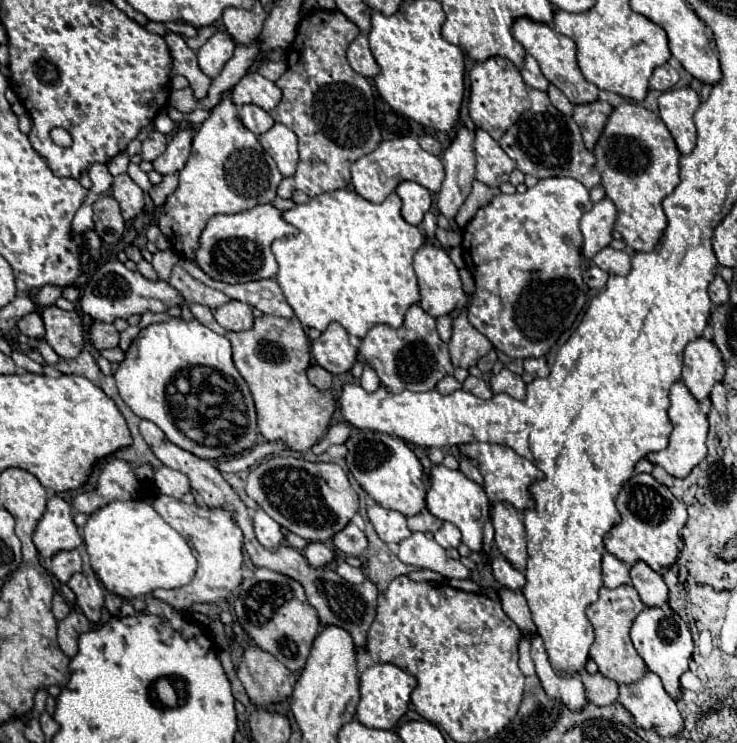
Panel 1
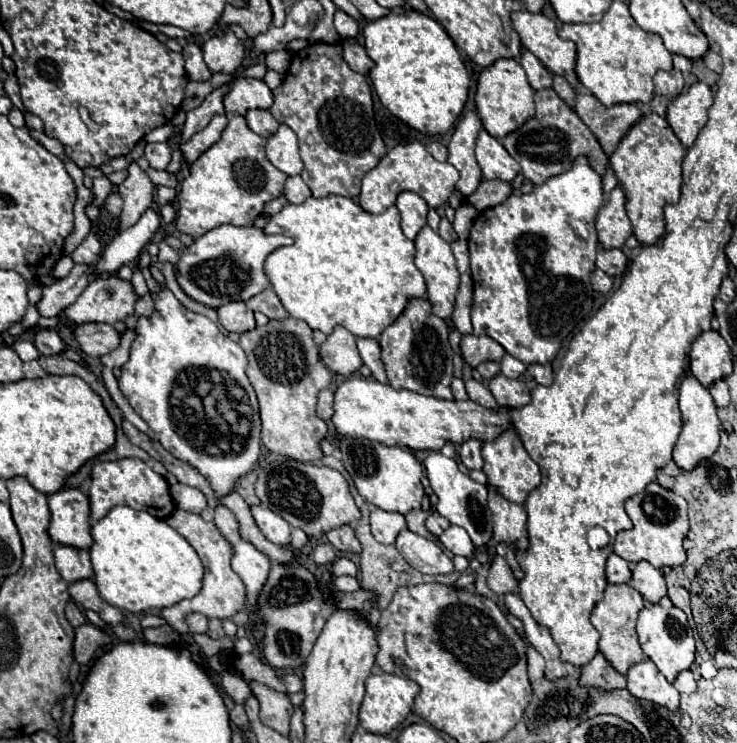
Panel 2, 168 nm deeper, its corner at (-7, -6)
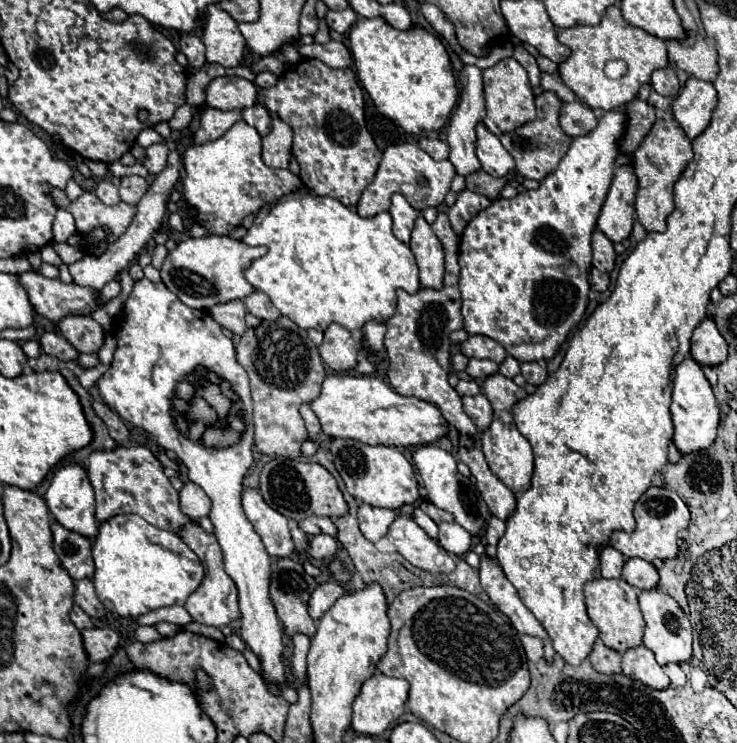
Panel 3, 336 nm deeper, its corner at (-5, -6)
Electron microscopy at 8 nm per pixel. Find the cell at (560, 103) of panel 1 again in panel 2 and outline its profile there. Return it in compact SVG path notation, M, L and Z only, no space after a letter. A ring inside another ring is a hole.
M555 77L553 79L553 89L571 109L575 109L575 91L569 87L569 83L563 77Z

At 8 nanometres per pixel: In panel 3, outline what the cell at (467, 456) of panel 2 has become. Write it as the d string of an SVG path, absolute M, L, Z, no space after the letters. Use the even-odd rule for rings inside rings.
M439 213L435 223L431 225L435 235L439 237L443 251L445 251L445 281L443 289L425 289L421 287L417 293L407 293L403 289L397 291L399 303L395 315L387 321L387 333L385 333L385 349L389 357L389 383L391 387L407 397L417 397L421 401L433 403L439 407L443 417L457 427L461 433L459 443L465 447L471 447L471 435L477 433L473 427L473 421L467 417L467 413L461 407L459 393L447 383L449 375L449 335L457 329L463 329L463 315L461 315L461 295L459 295L459 265L457 265L457 245L459 237L455 235L447 213Z

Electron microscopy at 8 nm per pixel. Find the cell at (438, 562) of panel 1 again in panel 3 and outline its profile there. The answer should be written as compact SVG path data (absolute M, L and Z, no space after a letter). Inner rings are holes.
M399 513L389 525L387 539L397 547L397 551L415 567L429 573L451 573L455 569L455 559L447 553L437 539L431 539L415 519Z

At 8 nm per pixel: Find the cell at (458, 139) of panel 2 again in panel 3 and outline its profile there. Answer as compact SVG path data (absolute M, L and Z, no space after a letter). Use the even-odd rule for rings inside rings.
M465 65L459 71L459 103L457 103L446 128L446 142L451 147L449 161L455 165L459 175L471 175L477 171L479 159L475 155L475 125L485 117L485 97L483 97L483 71L473 65Z

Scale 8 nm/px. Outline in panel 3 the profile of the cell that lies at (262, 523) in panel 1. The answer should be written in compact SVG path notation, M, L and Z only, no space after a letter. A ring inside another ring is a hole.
M243 489L243 511L263 539L263 545L271 557L289 557L295 551L287 519L263 501L259 489Z

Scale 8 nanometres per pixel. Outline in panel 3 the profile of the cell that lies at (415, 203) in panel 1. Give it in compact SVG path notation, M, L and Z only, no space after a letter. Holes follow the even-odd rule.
M397 193L397 195L393 195L393 199L391 199L389 213L391 213L391 217L393 217L393 235L395 235L401 243L409 245L411 229L413 229L413 223L415 223L415 219L417 219L419 211L415 211L415 209L407 203L407 199L405 199L401 193Z

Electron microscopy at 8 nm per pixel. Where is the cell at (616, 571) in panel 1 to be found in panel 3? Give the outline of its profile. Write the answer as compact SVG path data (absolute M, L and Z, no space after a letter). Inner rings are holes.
M607 545L599 553L599 565L601 565L601 575L603 577L617 579L617 577L621 577L621 571L623 571L623 565L625 565L625 557L617 549Z

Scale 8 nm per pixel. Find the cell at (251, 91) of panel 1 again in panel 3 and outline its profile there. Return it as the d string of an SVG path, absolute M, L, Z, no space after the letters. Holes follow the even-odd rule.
M217 77L205 89L205 103L213 109L231 111L255 105L255 85L241 77Z

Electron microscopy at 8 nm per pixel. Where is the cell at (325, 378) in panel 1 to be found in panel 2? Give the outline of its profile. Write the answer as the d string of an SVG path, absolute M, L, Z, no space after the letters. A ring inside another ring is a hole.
M321 389L319 391L317 415L325 421L331 421L331 417L333 417L333 391L331 389Z

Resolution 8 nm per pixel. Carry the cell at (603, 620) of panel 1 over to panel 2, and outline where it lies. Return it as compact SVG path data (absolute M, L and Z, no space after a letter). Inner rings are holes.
M609 585L605 589L603 599L595 605L595 609L591 613L591 623L601 635L599 651L605 655L605 659L611 663L611 667L621 675L627 675L631 665L645 661L645 653L643 653L643 649L637 641L637 633L635 633L635 621L637 621L639 611L643 609L643 605L645 605L645 601L643 601L641 593L635 591L631 585Z

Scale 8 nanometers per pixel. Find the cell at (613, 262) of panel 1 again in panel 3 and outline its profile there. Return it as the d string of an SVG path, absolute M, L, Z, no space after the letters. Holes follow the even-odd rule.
M597 229L593 233L591 247L593 247L593 267L597 267L599 271L605 271L605 273L611 273L613 267L615 267L613 243Z

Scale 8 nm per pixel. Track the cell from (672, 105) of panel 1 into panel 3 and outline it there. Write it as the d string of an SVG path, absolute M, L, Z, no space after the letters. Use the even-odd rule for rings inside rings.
M689 77L685 87L681 89L681 93L675 97L673 101L673 115L677 119L677 123L683 127L683 131L687 133L689 139L695 139L711 121L711 113L713 109L717 107L717 91L713 87L713 83L707 83L707 81L701 81L697 77Z

